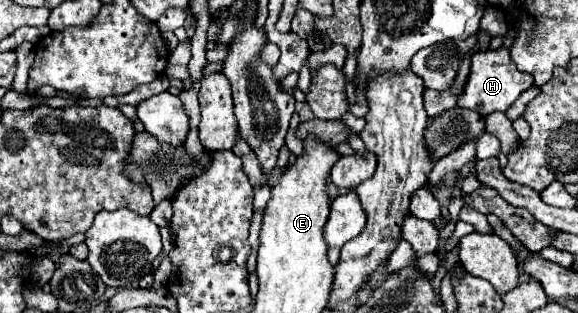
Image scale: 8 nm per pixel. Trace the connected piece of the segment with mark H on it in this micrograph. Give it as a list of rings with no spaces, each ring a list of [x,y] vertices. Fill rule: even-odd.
[[[501,47],[497,51],[473,53],[469,81],[465,81],[465,89],[461,91],[457,105],[461,105],[465,109],[473,109],[481,117],[487,117],[495,111],[507,111],[515,103],[515,99],[523,91],[527,91],[531,85],[533,85],[533,77],[529,77],[529,73],[517,71],[517,67],[513,65],[513,61],[509,57],[509,49]]]

